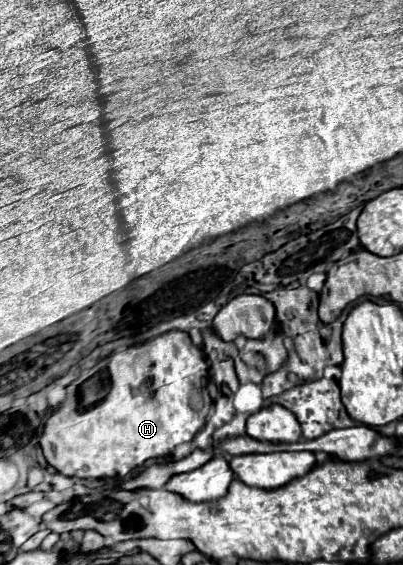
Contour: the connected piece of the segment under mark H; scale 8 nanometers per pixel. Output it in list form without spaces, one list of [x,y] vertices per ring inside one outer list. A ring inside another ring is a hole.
[[[169,331],[147,343],[129,347],[115,353],[95,367],[81,371],[81,375],[67,387],[65,401],[51,413],[45,421],[39,445],[43,455],[57,473],[65,477],[79,479],[107,479],[125,477],[135,467],[141,467],[147,459],[167,457],[179,443],[189,443],[205,425],[209,413],[209,397],[203,393],[203,381],[207,379],[207,363],[203,353],[191,343],[189,335],[183,331]],[[165,367],[159,375],[159,395],[151,389],[151,369]]]

